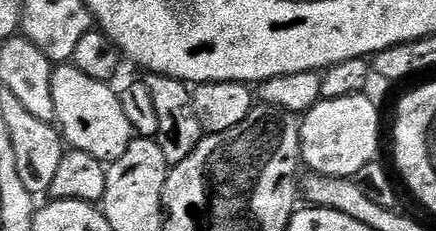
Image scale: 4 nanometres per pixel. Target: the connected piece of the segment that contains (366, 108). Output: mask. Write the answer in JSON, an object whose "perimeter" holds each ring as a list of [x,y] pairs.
{"perimeter":[[[369,93],[342,96],[339,99],[323,98],[314,107],[301,115],[300,118],[300,148],[302,149],[302,162],[315,175],[323,178],[353,179],[364,164],[375,161],[378,155],[378,106],[369,98]]]}

